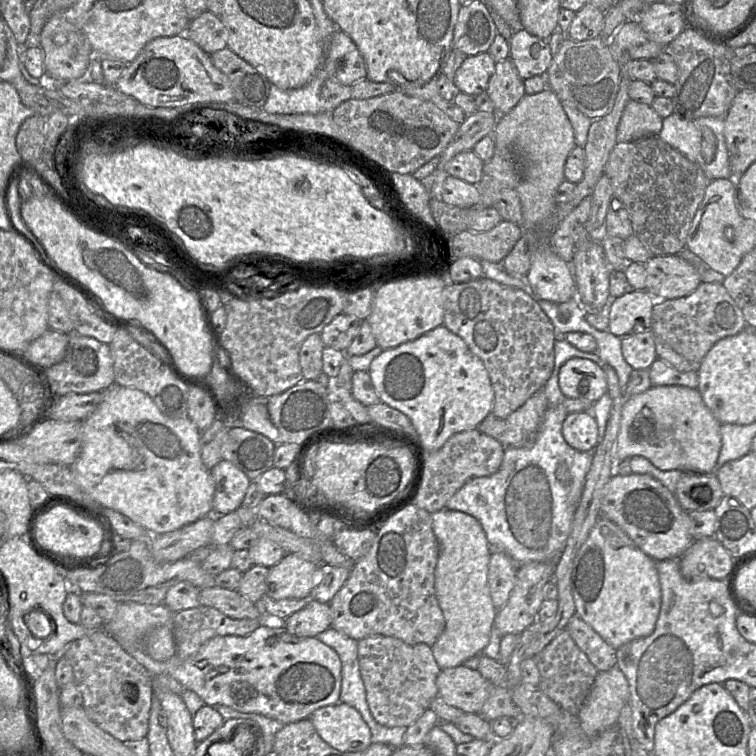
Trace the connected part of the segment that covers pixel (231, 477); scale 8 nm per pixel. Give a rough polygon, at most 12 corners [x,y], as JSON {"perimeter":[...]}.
{"perimeter":[[223,459],[210,470],[213,511],[237,510],[251,480]]}

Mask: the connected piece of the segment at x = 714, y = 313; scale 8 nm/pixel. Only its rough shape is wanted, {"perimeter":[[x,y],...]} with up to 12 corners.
{"perimeter":[[720,283],[654,300],[650,330],[700,364],[747,327]]}

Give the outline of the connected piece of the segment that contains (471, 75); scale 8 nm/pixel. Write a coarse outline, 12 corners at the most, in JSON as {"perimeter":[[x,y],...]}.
{"perimeter":[[488,52],[468,56],[453,82],[475,97],[486,92],[495,65]]}

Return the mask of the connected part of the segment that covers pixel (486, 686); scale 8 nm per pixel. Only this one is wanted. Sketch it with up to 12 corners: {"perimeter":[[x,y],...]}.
{"perimeter":[[443,669],[438,696],[480,714],[492,685],[478,670]]}

